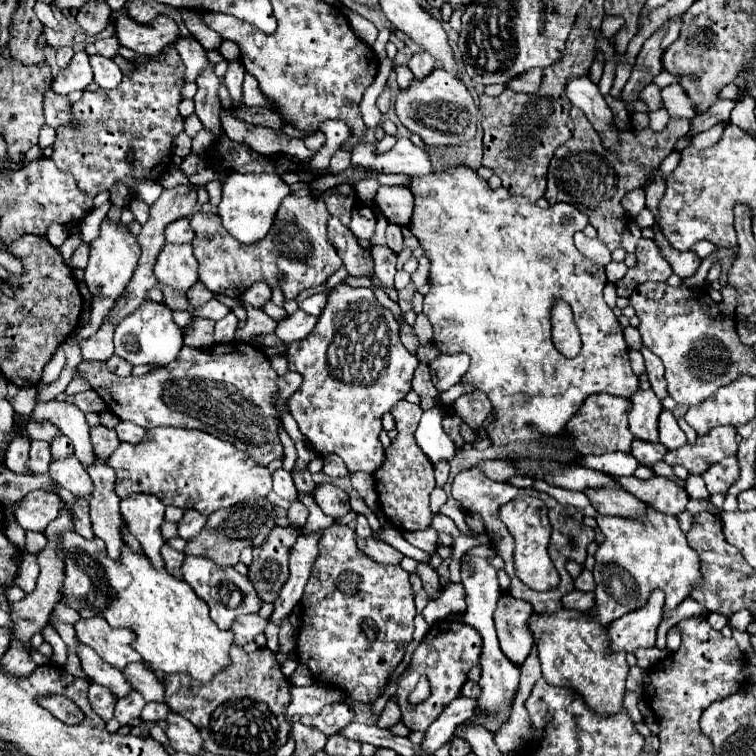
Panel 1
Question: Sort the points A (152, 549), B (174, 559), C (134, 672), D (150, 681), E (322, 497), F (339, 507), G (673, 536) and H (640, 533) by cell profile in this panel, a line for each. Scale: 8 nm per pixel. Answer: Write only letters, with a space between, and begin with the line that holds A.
A
B
C D
E F
G H

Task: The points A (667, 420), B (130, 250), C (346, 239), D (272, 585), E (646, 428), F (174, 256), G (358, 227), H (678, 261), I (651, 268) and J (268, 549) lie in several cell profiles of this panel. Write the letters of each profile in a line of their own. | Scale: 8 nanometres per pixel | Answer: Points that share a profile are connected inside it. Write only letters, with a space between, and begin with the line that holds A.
A
B
C
D J
E
F
G
H
I

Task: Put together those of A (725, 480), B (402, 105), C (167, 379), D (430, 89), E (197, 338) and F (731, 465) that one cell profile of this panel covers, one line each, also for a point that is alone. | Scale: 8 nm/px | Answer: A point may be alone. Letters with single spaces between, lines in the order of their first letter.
A F
B D
C
E

